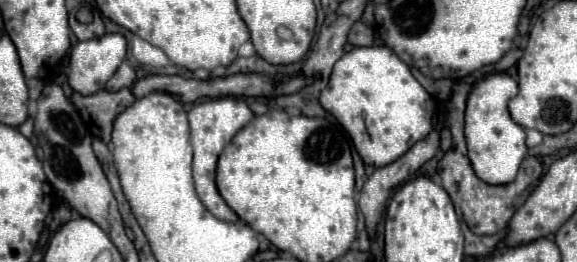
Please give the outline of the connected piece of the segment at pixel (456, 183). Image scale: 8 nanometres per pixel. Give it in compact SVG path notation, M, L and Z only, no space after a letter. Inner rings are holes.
M455 84L453 86L453 96L451 96L451 102L447 104L447 126L453 132L453 148L441 158L439 176L441 176L441 186L447 190L451 200L457 206L461 206L463 220L467 222L471 232L475 232L475 234L497 234L501 230L507 230L509 220L515 214L515 200L523 198L525 194L529 194L539 184L543 168L541 168L541 162L535 156L527 156L521 162L517 178L511 184L505 184L505 186L489 186L473 174L471 162L467 158L465 136L463 136L463 110L465 110L465 100L467 100L469 90L471 90L469 84Z

